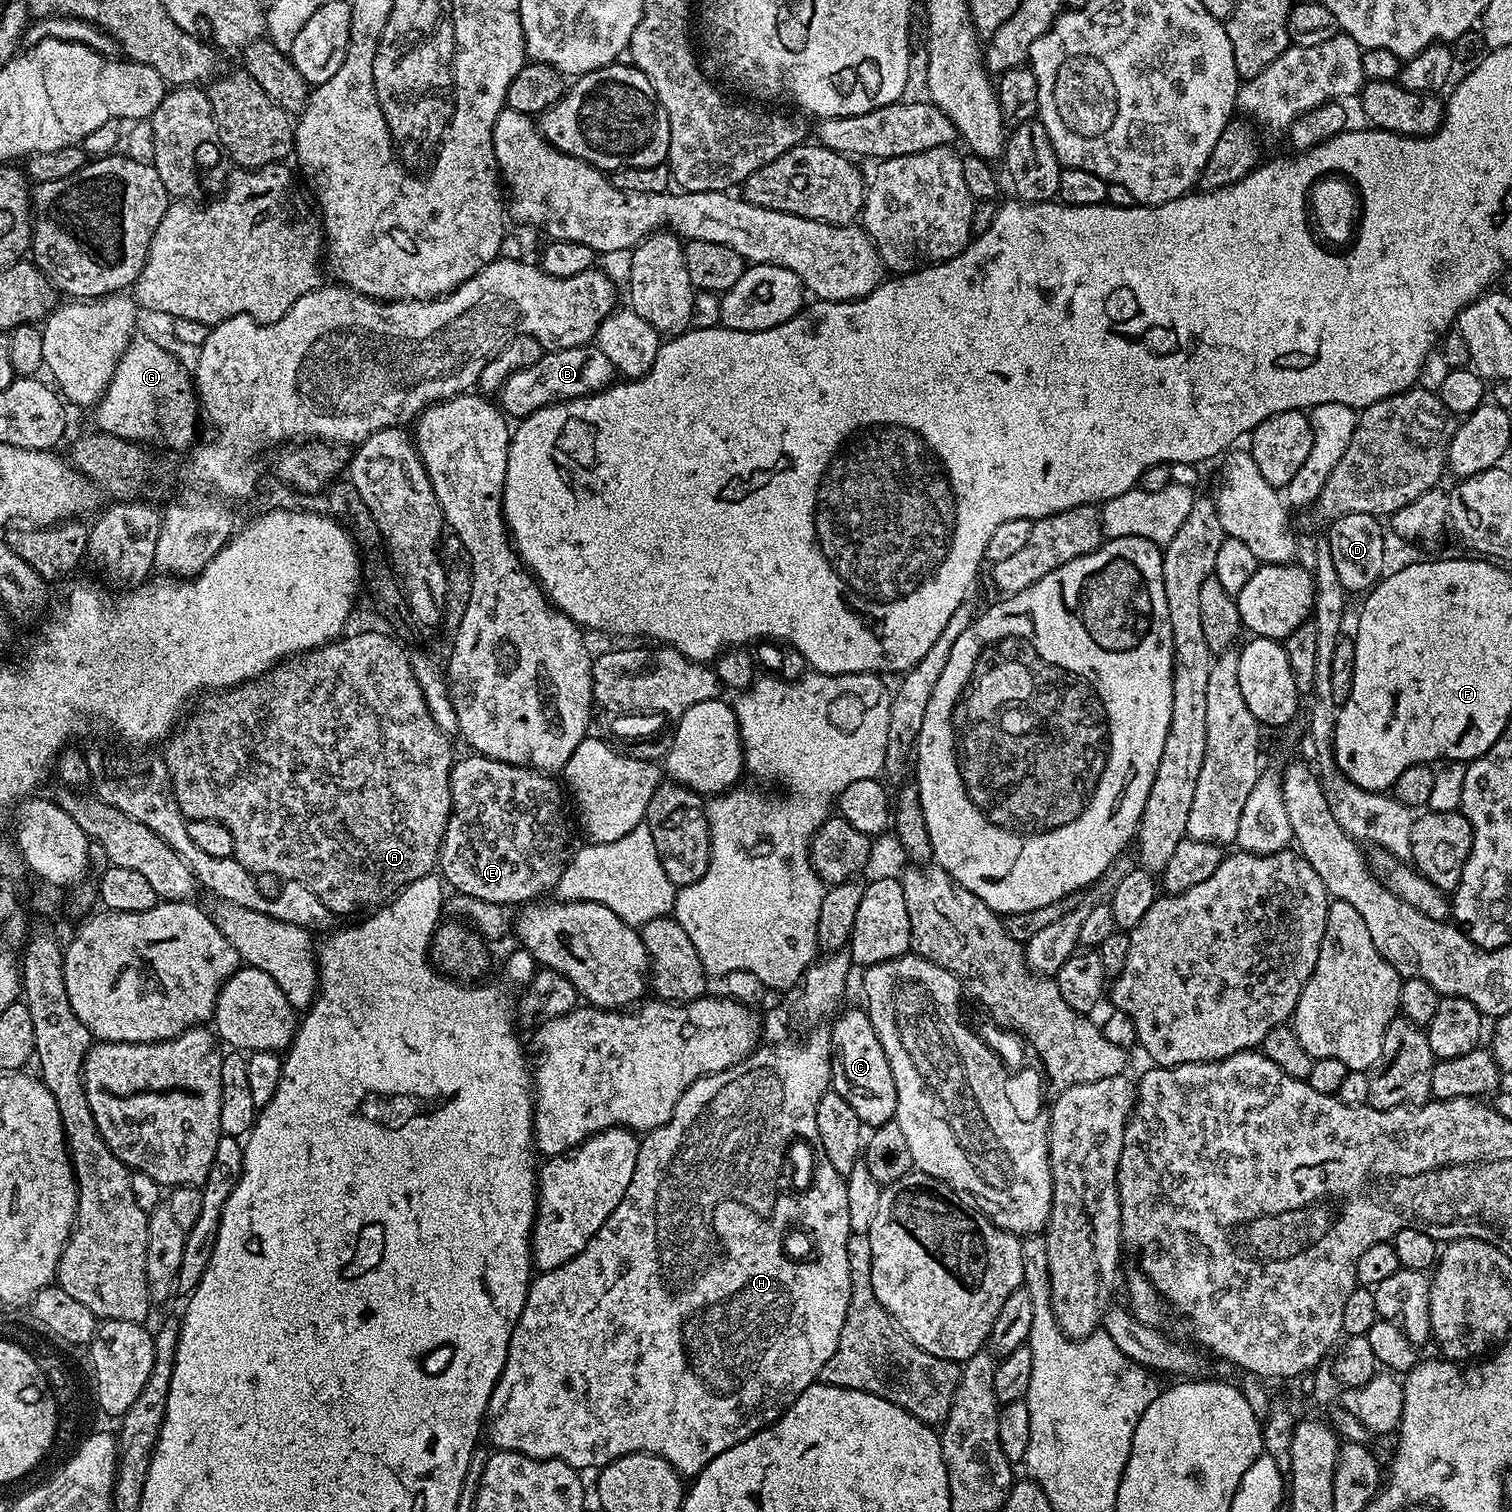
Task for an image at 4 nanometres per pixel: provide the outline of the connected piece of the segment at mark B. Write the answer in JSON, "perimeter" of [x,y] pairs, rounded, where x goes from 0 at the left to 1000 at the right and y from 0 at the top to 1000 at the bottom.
{"perimeter":[[[391,227],[360,232],[360,235],[353,239],[353,242],[348,242],[333,251],[329,260],[329,267],[337,276],[346,276],[353,274],[356,270],[397,259],[405,253],[407,248],[407,243],[403,237],[401,237],[401,234],[398,234],[398,231]]]}

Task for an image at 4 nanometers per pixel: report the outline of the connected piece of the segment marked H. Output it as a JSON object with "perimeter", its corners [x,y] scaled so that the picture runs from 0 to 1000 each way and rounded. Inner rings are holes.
{"perimeter":[[[547,679],[538,681],[534,688],[530,690],[526,688],[519,688],[517,690],[505,692],[501,692],[497,698],[484,706],[463,712],[454,720],[451,726],[448,726],[448,731],[446,731],[444,739],[423,754],[419,779],[417,779],[417,784],[414,784],[411,795],[409,795],[409,798],[406,798],[406,803],[398,808],[396,816],[390,819],[388,827],[365,841],[356,842],[349,850],[348,864],[343,874],[339,876],[335,903],[323,928],[321,952],[323,950],[326,958],[342,960],[352,966],[371,966],[382,972],[396,972],[412,963],[429,960],[431,963],[437,963],[443,967],[443,970],[446,970],[450,977],[459,978],[470,966],[475,964],[475,962],[483,959],[483,956],[488,956],[488,954],[511,942],[525,928],[528,922],[530,922],[530,919],[542,913],[544,903],[546,903],[546,901],[549,901],[549,896],[554,893],[557,874],[560,874],[560,866],[562,864],[562,835],[560,835],[560,821],[564,814],[560,792],[561,782],[557,776],[554,776],[554,774],[552,774],[549,766],[546,766],[544,753],[541,753],[541,729],[544,729],[544,724],[549,722],[552,694]],[[526,754],[530,754],[534,759],[540,771],[537,772],[537,781],[534,786],[529,786],[529,798],[525,800],[517,800],[517,806],[515,803],[515,807],[517,807],[520,811],[513,811],[512,813],[512,810],[516,808],[504,807],[505,791],[501,788],[503,783],[505,786],[505,771],[507,769],[509,771],[509,769],[515,767],[517,759],[523,760]],[[534,800],[536,808],[538,810],[538,815],[542,820],[542,827],[533,827],[533,829],[525,831],[521,828],[521,807],[522,803],[530,804],[530,802],[532,806],[534,806]],[[515,812],[519,812],[516,816],[516,825],[513,821],[511,821],[515,820]]]}

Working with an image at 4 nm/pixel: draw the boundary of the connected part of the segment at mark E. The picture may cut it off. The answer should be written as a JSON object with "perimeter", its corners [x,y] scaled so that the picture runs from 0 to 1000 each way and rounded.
{"perimeter":[[[310,499],[308,503],[302,502],[300,505],[298,515],[299,535],[290,569],[290,579],[300,591],[324,597],[346,599],[368,587],[376,570],[377,562],[376,542],[373,540],[374,524],[371,519],[365,516],[367,515],[364,513],[355,511],[354,508],[346,508],[317,499]]]}

